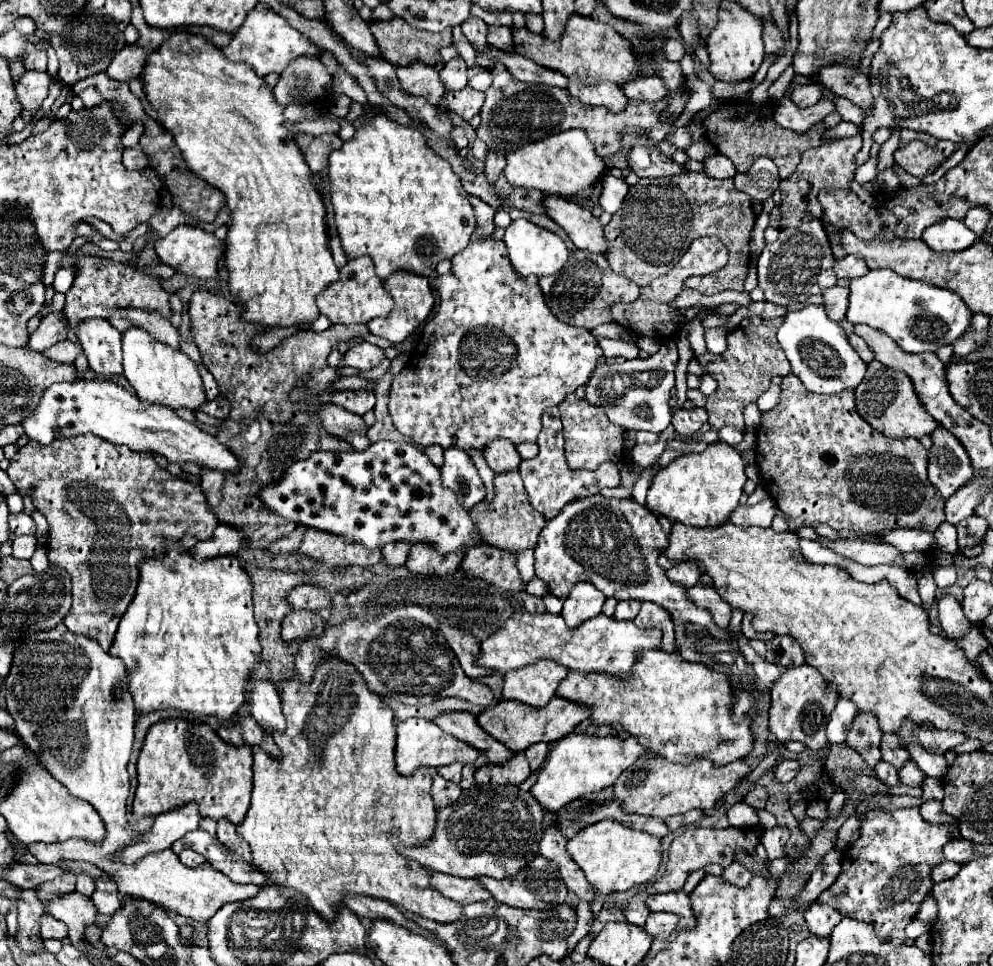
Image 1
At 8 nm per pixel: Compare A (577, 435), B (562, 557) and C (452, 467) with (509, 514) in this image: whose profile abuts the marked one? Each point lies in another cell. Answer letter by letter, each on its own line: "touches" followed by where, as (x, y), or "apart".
A: apart
B: touches (539, 534)
C: touches (476, 505)

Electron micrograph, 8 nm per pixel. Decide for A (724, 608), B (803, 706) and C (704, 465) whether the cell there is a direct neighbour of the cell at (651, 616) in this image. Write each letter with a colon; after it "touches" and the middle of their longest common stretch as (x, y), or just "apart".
A: apart
B: apart
C: apart

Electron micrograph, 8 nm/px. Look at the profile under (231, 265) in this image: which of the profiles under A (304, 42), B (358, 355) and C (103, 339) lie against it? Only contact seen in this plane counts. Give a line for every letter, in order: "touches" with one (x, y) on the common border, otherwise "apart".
A: touches (241, 62)
B: apart
C: apart

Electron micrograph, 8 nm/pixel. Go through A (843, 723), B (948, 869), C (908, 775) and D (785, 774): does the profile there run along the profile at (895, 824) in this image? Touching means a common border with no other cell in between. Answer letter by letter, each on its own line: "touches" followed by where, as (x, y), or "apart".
A: apart
B: touches (931, 870)
C: apart
D: apart

